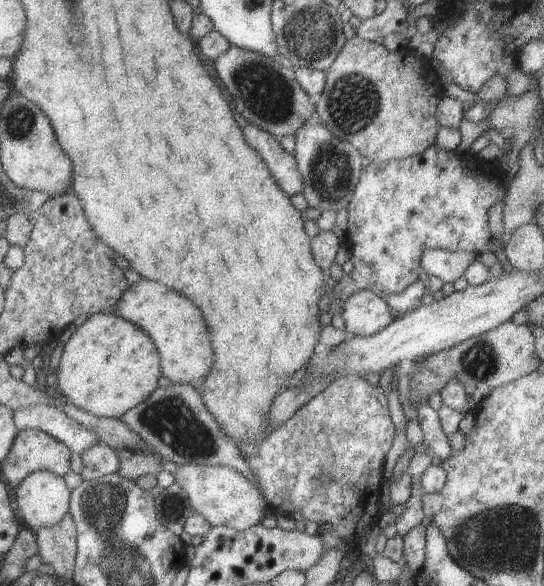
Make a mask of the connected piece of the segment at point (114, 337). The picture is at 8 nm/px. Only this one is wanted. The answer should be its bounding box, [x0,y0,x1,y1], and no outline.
[56,312,162,419]

